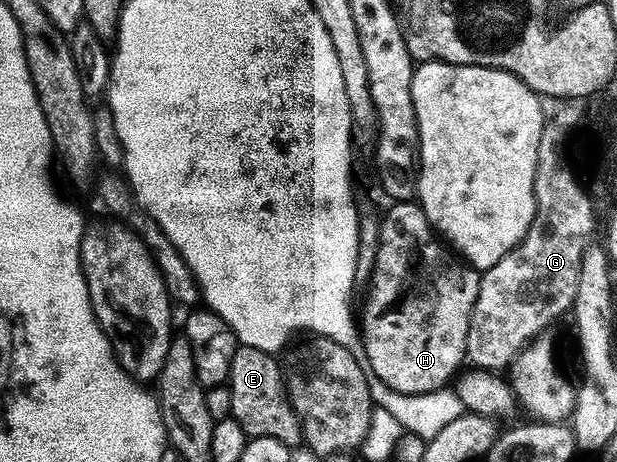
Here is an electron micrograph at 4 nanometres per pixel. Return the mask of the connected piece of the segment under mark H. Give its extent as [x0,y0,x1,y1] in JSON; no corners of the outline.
[359,199,481,393]

